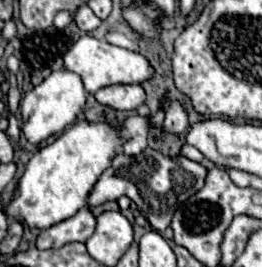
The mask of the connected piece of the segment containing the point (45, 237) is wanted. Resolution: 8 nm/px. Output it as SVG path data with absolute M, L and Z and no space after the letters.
M81 208L75 216L41 230L37 236L35 246L39 250L49 250L49 248L61 248L71 242L87 242L87 238L95 230L95 216L91 214L89 208Z

